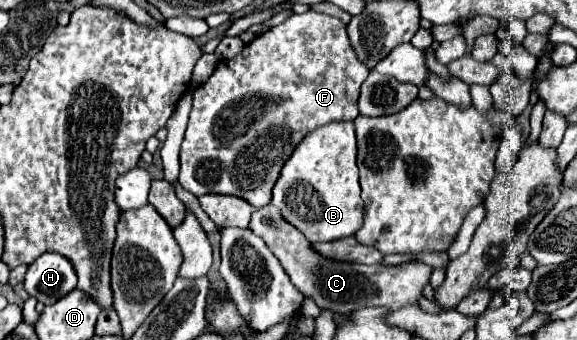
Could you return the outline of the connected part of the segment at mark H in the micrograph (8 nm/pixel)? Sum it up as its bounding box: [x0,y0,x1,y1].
[23,253,77,305]

